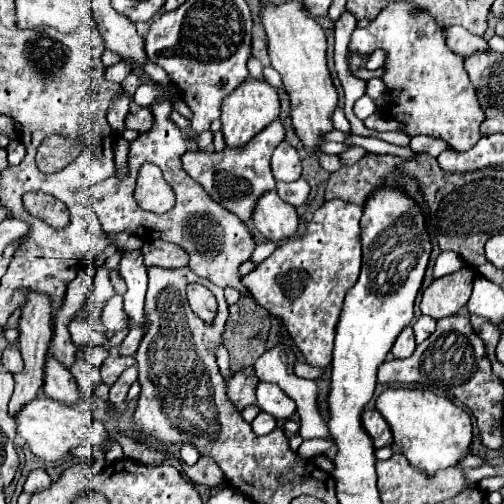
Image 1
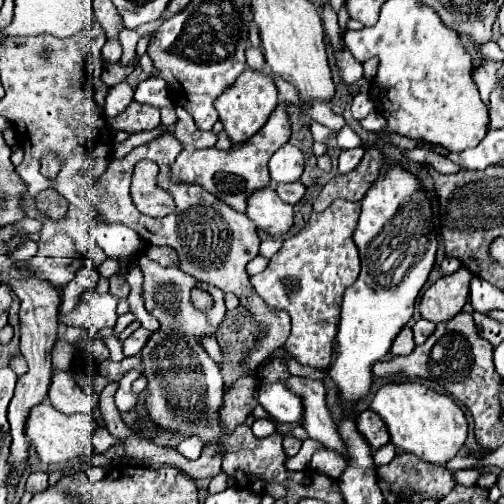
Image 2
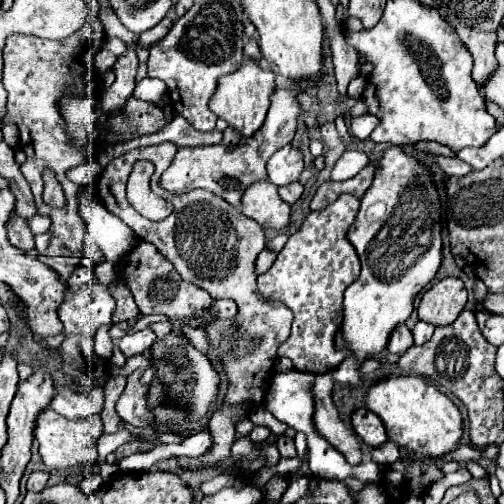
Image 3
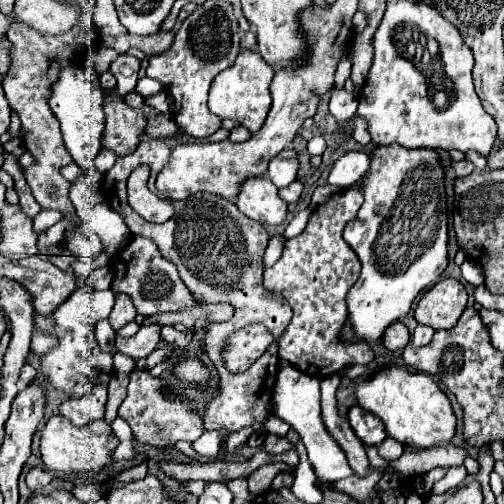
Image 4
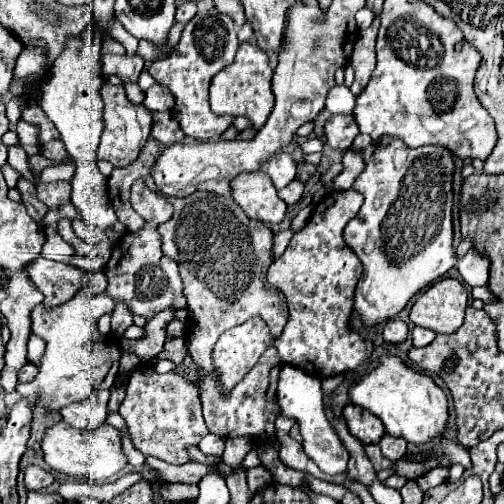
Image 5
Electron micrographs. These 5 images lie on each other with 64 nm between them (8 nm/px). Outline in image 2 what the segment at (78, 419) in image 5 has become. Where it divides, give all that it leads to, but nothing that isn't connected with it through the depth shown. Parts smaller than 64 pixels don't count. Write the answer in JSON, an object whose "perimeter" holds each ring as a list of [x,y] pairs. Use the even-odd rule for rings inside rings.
{"perimeter":[[[54,372],[48,398],[50,398],[50,404],[62,414],[76,414],[76,412],[90,414],[99,404],[98,395],[84,390],[82,392],[76,386],[74,378],[66,372]]]}

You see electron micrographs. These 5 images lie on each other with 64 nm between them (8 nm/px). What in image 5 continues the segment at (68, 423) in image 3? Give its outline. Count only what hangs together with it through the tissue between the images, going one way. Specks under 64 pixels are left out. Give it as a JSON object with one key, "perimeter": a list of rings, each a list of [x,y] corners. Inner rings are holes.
{"perimeter":[[[58,422],[56,426],[52,426],[44,440],[42,440],[42,450],[44,450],[44,460],[50,468],[68,474],[68,476],[84,476],[92,482],[102,482],[108,480],[116,474],[120,474],[128,460],[122,452],[122,434],[118,428],[110,426],[110,424],[102,424],[100,428],[92,430],[92,432],[84,432],[84,430],[76,430],[64,422]]]}

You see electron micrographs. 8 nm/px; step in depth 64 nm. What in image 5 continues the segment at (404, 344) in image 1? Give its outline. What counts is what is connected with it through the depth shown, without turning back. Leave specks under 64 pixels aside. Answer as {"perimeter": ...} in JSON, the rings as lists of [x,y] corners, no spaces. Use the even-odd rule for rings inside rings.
{"perimeter":[[[388,320],[384,324],[384,328],[382,328],[382,336],[390,344],[400,344],[400,342],[406,340],[408,328],[406,328],[406,324],[402,320]]]}

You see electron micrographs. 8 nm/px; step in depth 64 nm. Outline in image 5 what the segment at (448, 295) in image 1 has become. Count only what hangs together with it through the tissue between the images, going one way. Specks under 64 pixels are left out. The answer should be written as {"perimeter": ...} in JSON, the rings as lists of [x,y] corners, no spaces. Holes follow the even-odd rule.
{"perimeter":[[[438,280],[418,296],[410,310],[410,320],[436,334],[454,334],[464,322],[466,300],[468,292],[458,280]]]}

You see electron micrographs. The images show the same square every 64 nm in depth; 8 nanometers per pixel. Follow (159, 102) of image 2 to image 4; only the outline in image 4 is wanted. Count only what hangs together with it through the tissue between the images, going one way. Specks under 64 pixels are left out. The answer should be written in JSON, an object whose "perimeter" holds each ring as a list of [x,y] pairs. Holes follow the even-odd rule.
{"perimeter":[[[144,76],[144,78],[140,78],[138,80],[138,84],[136,84],[136,92],[140,94],[140,96],[152,96],[152,94],[156,94],[156,92],[160,92],[162,90],[162,86],[160,86],[160,82],[156,82],[156,80],[152,80],[152,78],[148,78],[148,76]]]}

